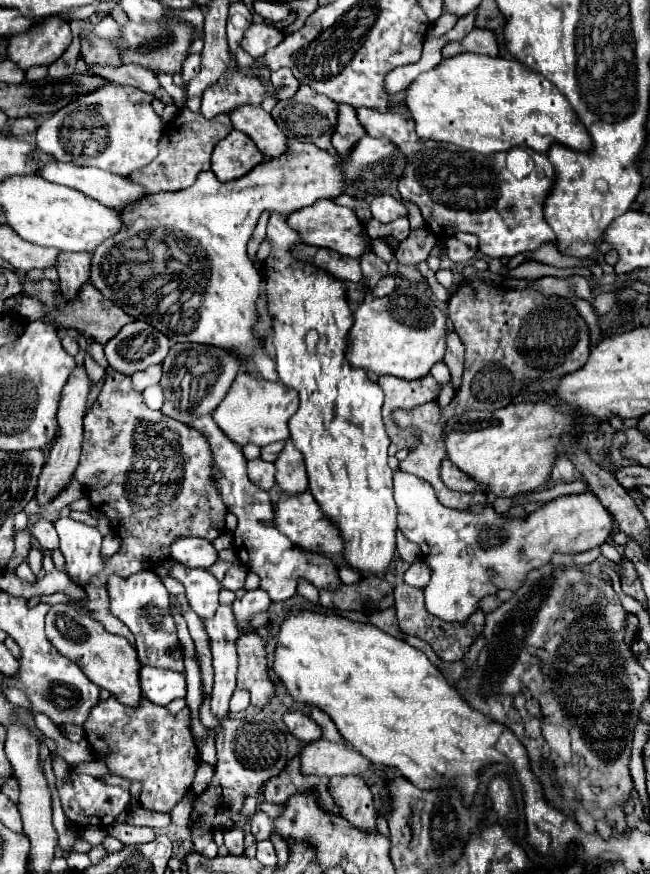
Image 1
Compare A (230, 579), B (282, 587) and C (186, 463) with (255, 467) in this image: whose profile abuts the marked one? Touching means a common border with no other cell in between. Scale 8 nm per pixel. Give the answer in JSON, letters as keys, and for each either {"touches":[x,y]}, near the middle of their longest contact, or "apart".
{"A":"apart","B":{"touches":[251,480]},"C":"apart"}

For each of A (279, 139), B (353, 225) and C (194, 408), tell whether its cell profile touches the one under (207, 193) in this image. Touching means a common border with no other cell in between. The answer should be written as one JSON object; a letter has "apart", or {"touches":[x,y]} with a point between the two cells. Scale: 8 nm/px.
{"A":{"touches":[284,151]},"B":{"touches":[310,204]},"C":{"touches":[215,347]}}

